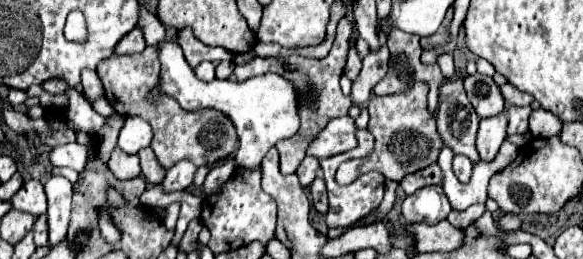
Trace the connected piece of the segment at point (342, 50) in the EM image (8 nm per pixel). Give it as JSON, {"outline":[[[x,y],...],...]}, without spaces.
{"outline":[[[340,19],[338,23],[338,31],[336,31],[336,39],[334,45],[330,49],[330,53],[324,59],[302,59],[298,55],[290,55],[290,57],[252,57],[246,63],[236,65],[234,75],[238,81],[250,79],[254,75],[262,75],[262,73],[280,73],[282,69],[288,71],[288,79],[296,81],[296,87],[300,87],[300,117],[302,117],[302,127],[300,131],[286,141],[280,141],[276,145],[278,153],[280,153],[280,171],[284,175],[294,173],[300,167],[300,161],[306,157],[306,149],[308,145],[314,141],[314,137],[328,125],[330,119],[340,117],[340,115],[348,115],[348,109],[352,107],[352,99],[348,95],[342,93],[338,79],[344,71],[346,65],[346,55],[350,49],[350,37],[352,37],[352,25],[348,23],[348,19]]]}

